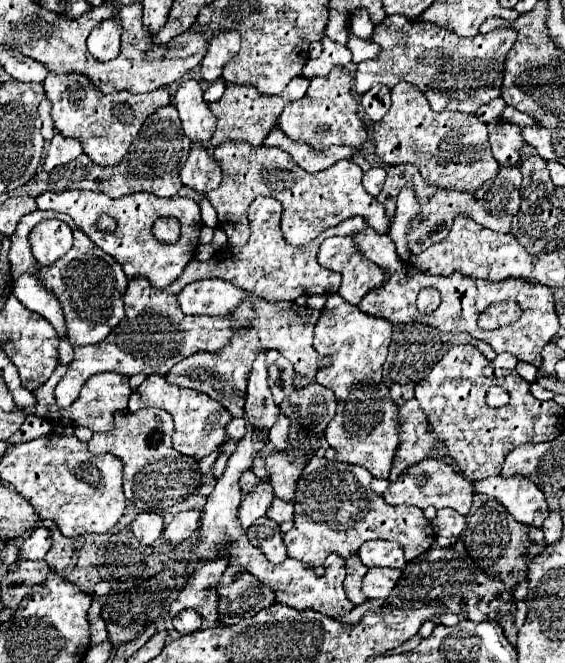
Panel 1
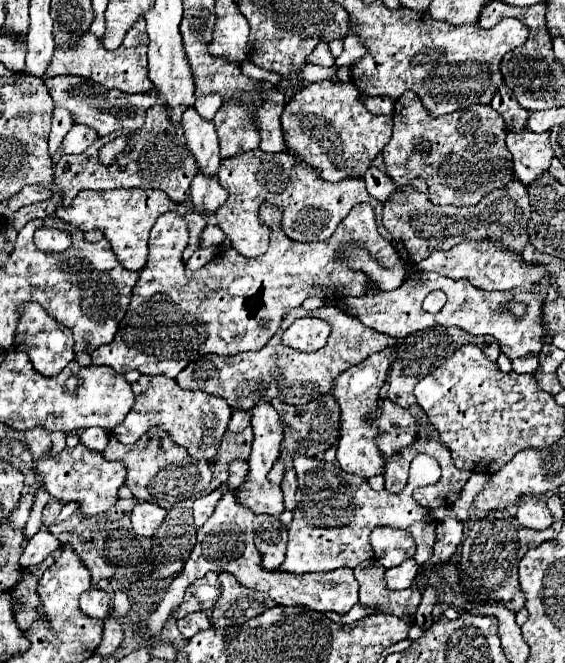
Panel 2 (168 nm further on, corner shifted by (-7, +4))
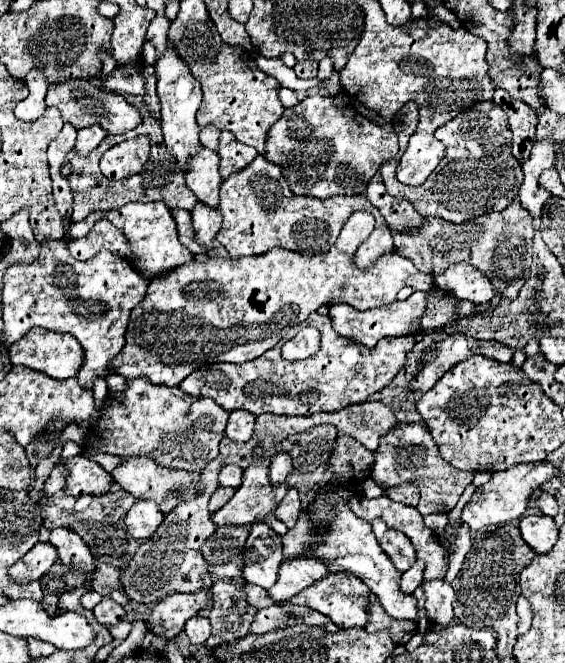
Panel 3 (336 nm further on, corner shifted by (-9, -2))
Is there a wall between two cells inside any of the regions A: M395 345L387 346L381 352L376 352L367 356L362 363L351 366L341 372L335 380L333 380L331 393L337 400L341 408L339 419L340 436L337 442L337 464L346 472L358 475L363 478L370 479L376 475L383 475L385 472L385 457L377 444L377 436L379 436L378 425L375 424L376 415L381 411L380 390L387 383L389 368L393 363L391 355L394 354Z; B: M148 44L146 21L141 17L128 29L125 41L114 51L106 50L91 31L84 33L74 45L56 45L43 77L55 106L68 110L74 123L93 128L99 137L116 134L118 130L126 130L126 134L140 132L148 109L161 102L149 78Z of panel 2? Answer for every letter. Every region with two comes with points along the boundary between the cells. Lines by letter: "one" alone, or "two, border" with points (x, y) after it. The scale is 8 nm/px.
A: one
B: two, border (44, 77), (72, 74), (89, 78), (107, 88), (115, 88), (121, 92), (154, 91)

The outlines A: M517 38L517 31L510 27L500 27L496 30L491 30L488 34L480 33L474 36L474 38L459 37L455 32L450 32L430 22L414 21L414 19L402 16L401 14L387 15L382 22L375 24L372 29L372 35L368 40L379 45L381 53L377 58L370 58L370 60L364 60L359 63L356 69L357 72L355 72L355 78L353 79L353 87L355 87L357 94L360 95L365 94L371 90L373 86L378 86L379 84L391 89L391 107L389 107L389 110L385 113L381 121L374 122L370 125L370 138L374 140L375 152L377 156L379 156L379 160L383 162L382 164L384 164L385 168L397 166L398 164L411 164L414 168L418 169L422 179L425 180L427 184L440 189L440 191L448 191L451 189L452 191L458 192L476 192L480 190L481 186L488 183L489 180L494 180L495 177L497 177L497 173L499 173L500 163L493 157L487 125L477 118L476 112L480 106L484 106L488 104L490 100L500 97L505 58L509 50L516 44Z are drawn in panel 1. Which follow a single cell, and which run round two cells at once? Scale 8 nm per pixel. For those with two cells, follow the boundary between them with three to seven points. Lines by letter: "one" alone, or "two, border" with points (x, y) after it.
A: two, border (391, 89), (400, 81), (408, 81), (422, 93), (434, 110), (448, 109), (475, 113)

